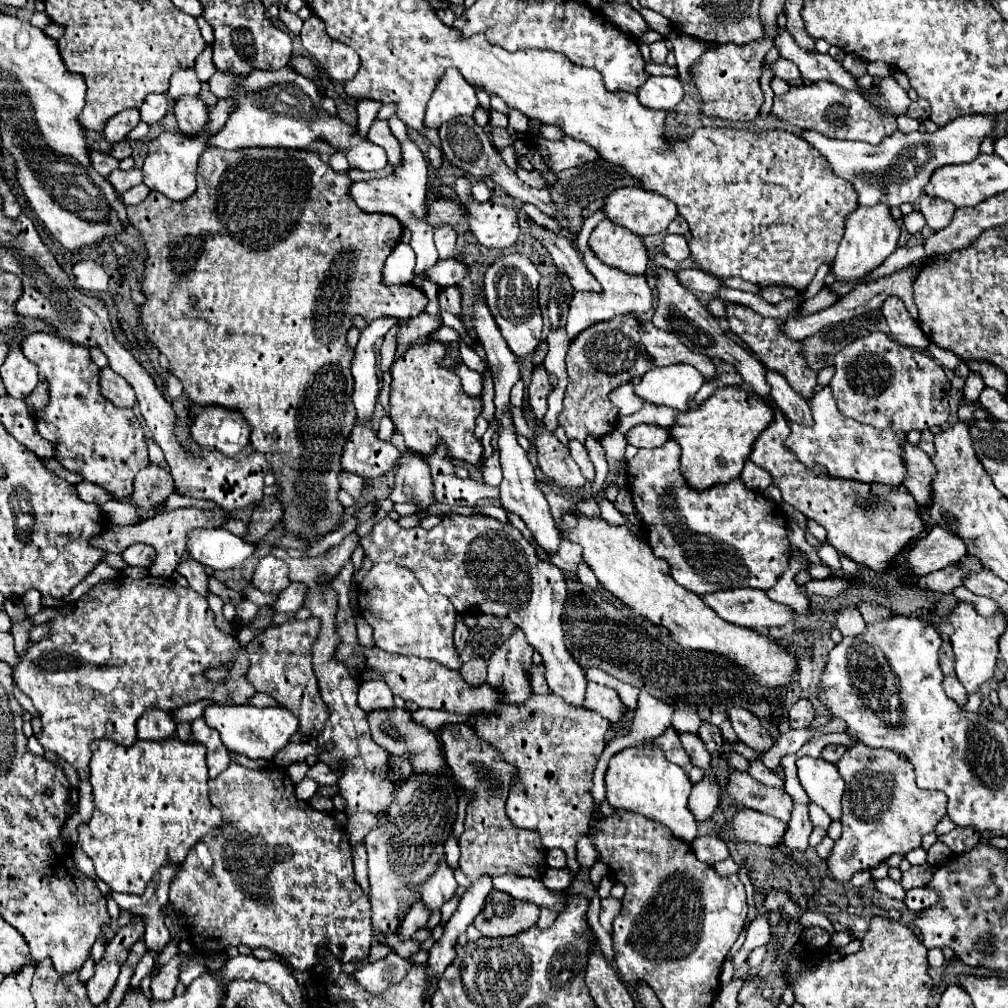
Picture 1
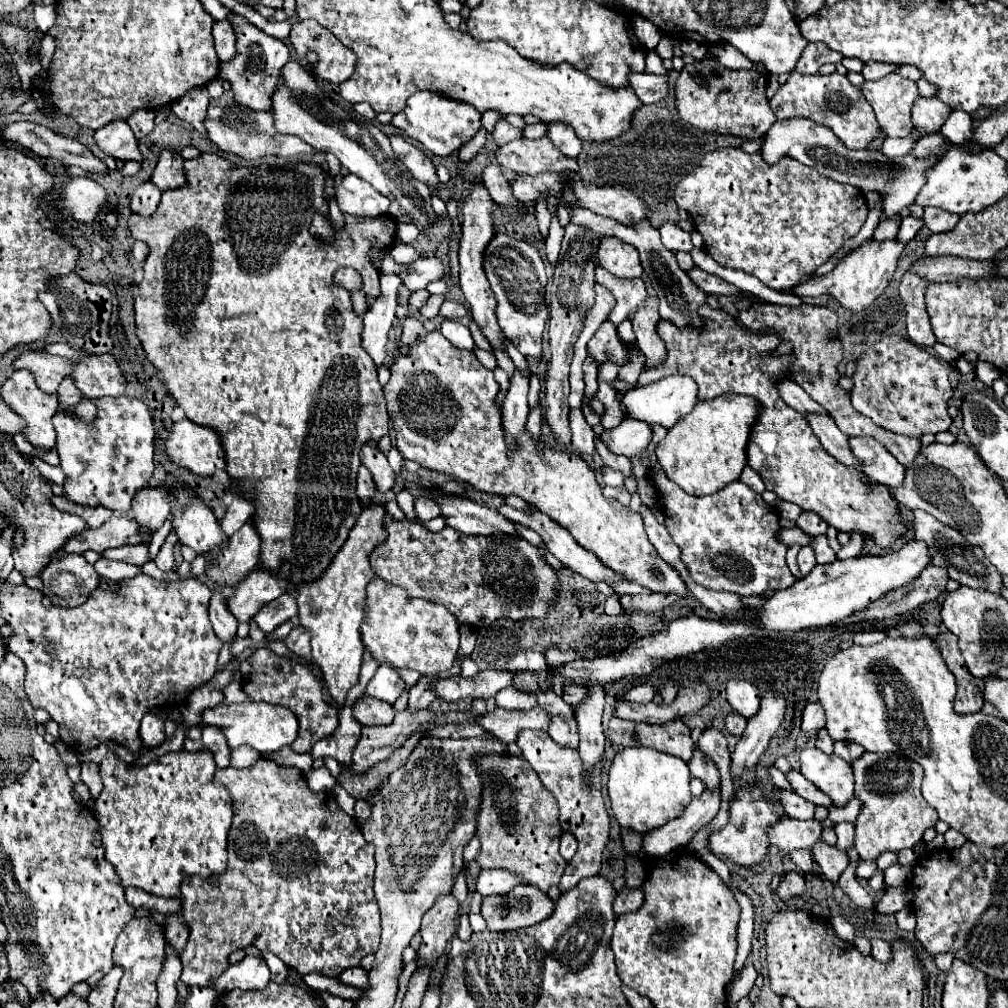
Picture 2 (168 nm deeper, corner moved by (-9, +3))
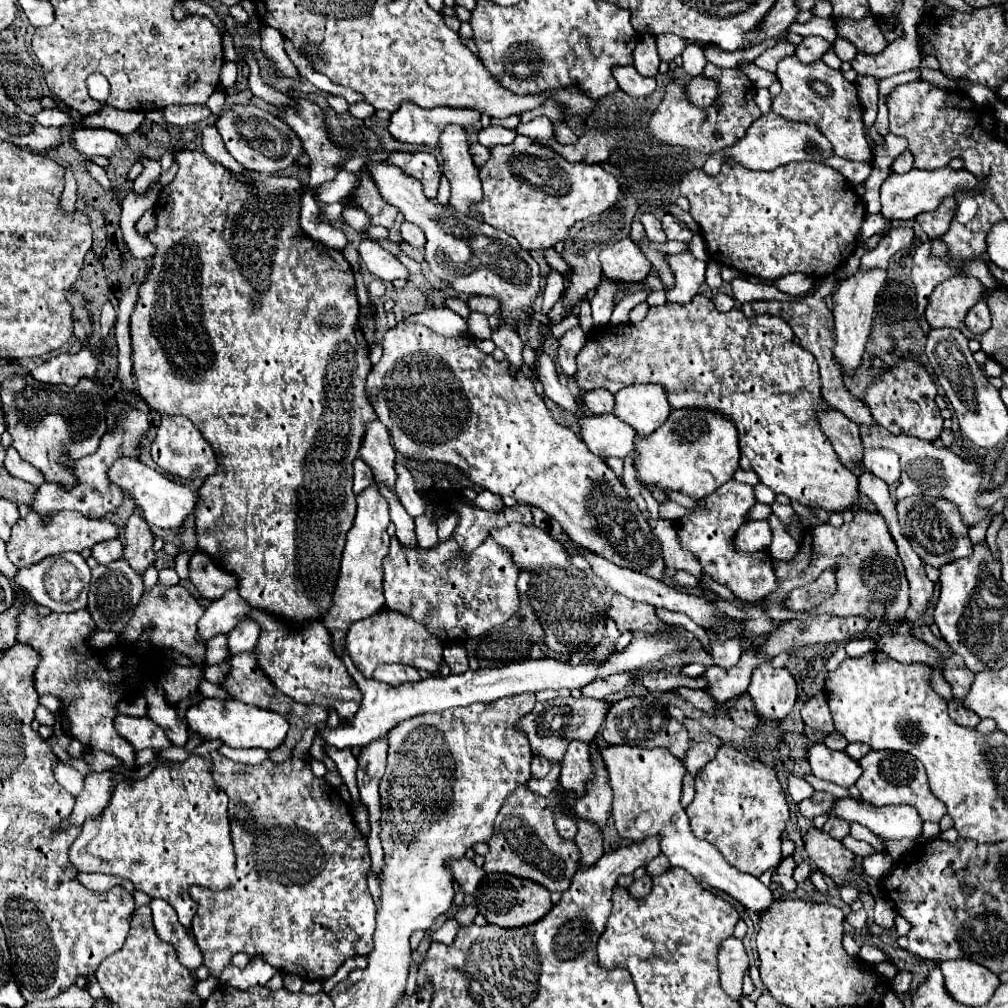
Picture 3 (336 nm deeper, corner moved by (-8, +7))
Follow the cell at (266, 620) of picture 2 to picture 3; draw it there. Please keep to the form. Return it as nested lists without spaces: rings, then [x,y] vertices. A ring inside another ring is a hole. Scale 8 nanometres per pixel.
[[[252,619],[240,621],[240,625],[236,625],[232,633],[228,633],[228,655],[254,651],[258,635],[260,635],[260,627]]]

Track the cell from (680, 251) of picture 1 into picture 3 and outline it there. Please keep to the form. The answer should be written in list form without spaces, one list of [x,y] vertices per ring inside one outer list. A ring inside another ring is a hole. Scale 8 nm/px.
[[[666,213],[666,215],[662,217],[662,227],[664,227],[666,237],[668,237],[668,239],[672,239],[672,241],[690,243],[690,241],[692,241],[692,237],[694,237],[692,229],[690,229],[686,223],[682,223],[680,219],[676,219],[674,215],[670,215],[670,213]]]

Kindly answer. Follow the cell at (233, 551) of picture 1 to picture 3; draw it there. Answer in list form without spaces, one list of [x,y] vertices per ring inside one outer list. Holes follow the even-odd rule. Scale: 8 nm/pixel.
[[[130,457],[116,459],[112,463],[112,467],[108,469],[108,481],[112,481],[126,495],[130,495],[134,501],[134,507],[138,511],[142,511],[148,525],[156,527],[156,529],[180,529],[184,525],[186,517],[190,517],[196,507],[194,491],[190,491],[182,483],[166,479],[164,475],[160,475],[160,471],[140,463],[138,459],[130,459]]]

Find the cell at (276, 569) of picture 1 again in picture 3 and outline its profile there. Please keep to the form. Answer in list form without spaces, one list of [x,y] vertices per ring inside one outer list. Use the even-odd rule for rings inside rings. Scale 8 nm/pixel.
[[[230,589],[218,601],[212,601],[210,607],[198,621],[198,637],[200,641],[210,641],[214,635],[230,633],[234,625],[244,621],[250,611],[248,603],[238,595],[238,589]]]

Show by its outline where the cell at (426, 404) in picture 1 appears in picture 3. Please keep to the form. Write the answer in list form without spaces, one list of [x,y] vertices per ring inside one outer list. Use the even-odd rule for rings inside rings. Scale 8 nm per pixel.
[[[424,325],[392,327],[382,341],[382,359],[372,367],[366,393],[376,391],[372,401],[374,413],[388,427],[392,445],[398,453],[412,459],[434,459],[460,467],[478,487],[490,489],[500,497],[514,497],[554,517],[564,533],[580,547],[632,571],[640,571],[654,579],[664,579],[664,559],[660,543],[652,533],[646,517],[628,497],[620,477],[606,465],[602,457],[588,453],[582,439],[568,427],[556,423],[542,397],[534,391],[534,383],[522,373],[510,375],[508,359],[496,361],[492,355],[476,347],[470,333],[458,337],[442,337]]]

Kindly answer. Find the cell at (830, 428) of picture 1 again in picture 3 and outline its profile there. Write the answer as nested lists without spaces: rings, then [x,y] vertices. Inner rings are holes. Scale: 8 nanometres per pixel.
[[[866,449],[864,451],[864,465],[888,485],[898,483],[900,479],[900,463],[896,453],[888,449]]]

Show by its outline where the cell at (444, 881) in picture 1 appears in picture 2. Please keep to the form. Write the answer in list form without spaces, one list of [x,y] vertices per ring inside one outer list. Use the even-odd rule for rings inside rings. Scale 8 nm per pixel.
[[[453,893],[445,897],[437,897],[433,909],[429,909],[421,923],[421,949],[419,949],[419,965],[435,965],[439,955],[445,951],[449,939],[455,935],[459,901]]]

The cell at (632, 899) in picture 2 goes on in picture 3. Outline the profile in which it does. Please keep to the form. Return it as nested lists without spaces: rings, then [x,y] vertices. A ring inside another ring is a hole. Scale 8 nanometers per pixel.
[[[644,875],[644,877],[640,877],[640,879],[634,879],[634,883],[628,887],[628,893],[630,893],[630,897],[640,899],[640,897],[648,895],[650,889],[652,889],[652,885],[650,885],[650,877]]]

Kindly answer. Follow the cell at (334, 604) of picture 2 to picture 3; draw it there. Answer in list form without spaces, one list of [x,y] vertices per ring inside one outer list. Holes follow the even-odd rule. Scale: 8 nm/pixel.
[[[370,485],[368,489],[364,489],[356,497],[356,501],[358,501],[358,513],[352,529],[346,535],[346,547],[342,553],[342,569],[334,591],[334,603],[322,619],[322,623],[332,633],[332,645],[338,655],[342,655],[344,651],[344,631],[338,629],[336,625],[352,625],[354,621],[366,619],[384,607],[382,561],[388,555],[388,545],[390,545],[390,537],[386,533],[386,525],[390,523],[388,501],[384,501],[384,497],[380,495],[378,485]]]

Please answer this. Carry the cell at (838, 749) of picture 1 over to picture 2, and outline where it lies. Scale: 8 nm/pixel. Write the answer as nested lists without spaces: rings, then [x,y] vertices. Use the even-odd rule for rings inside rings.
[[[835,741],[835,755],[839,755],[841,759],[845,759],[847,763],[853,763],[857,757],[863,755],[863,747],[851,741]]]

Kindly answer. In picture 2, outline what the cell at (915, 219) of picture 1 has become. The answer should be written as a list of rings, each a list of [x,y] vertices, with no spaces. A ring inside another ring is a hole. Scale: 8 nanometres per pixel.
[[[905,217],[905,219],[901,221],[897,239],[903,241],[903,243],[907,243],[907,241],[911,241],[911,239],[917,235],[917,231],[919,231],[921,227],[923,227],[923,221],[921,221],[921,219],[917,219],[917,217]]]

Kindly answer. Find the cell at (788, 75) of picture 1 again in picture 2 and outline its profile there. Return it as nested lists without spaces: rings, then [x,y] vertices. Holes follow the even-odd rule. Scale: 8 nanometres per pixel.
[[[811,43],[805,53],[801,55],[795,71],[797,73],[803,73],[803,75],[813,75],[817,73],[817,69],[823,65],[823,63],[839,63],[843,59],[841,53],[837,51],[831,51],[829,47],[825,47],[823,43]]]

